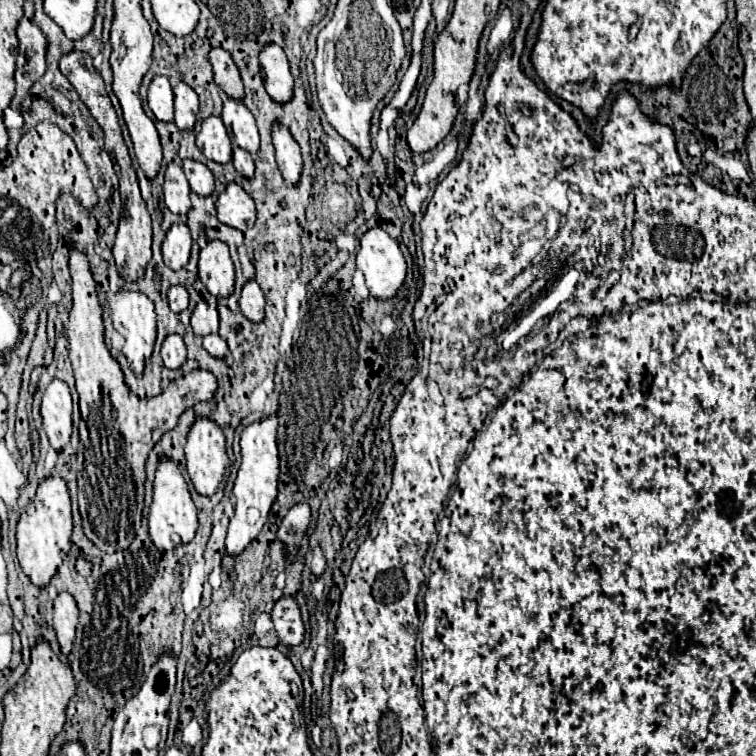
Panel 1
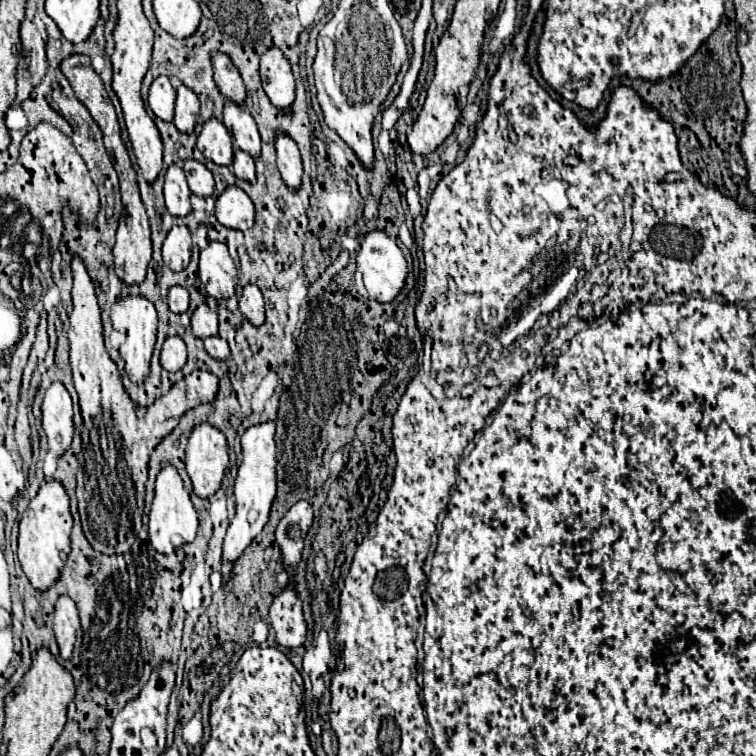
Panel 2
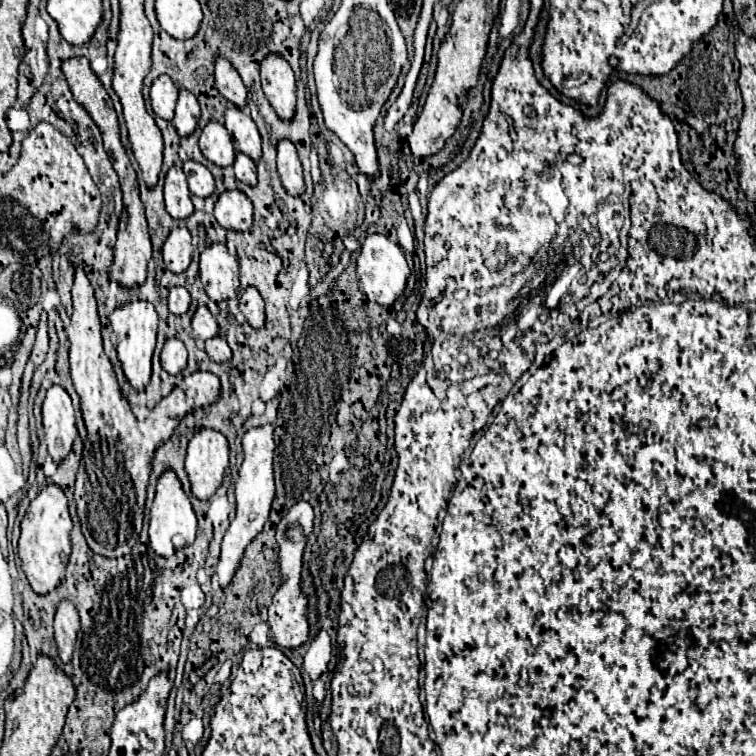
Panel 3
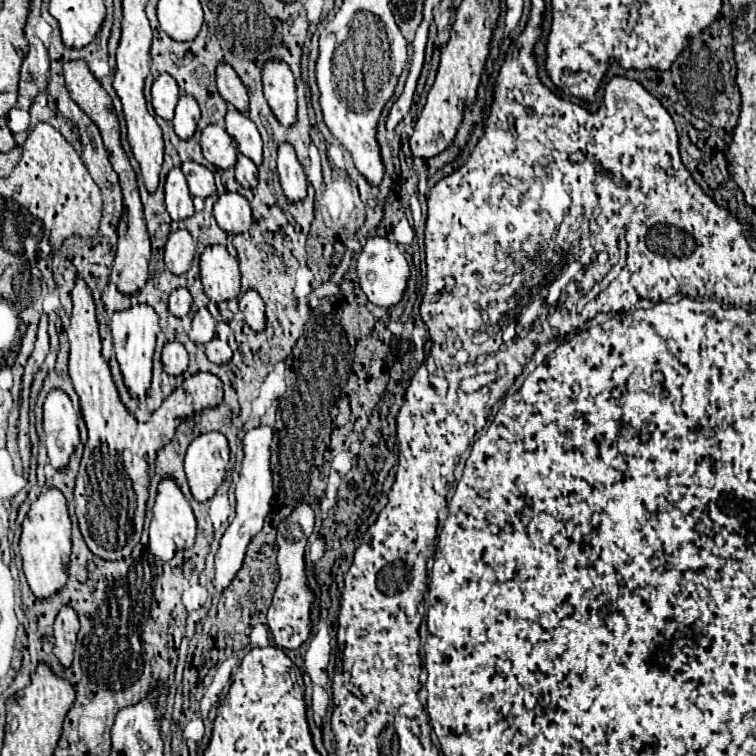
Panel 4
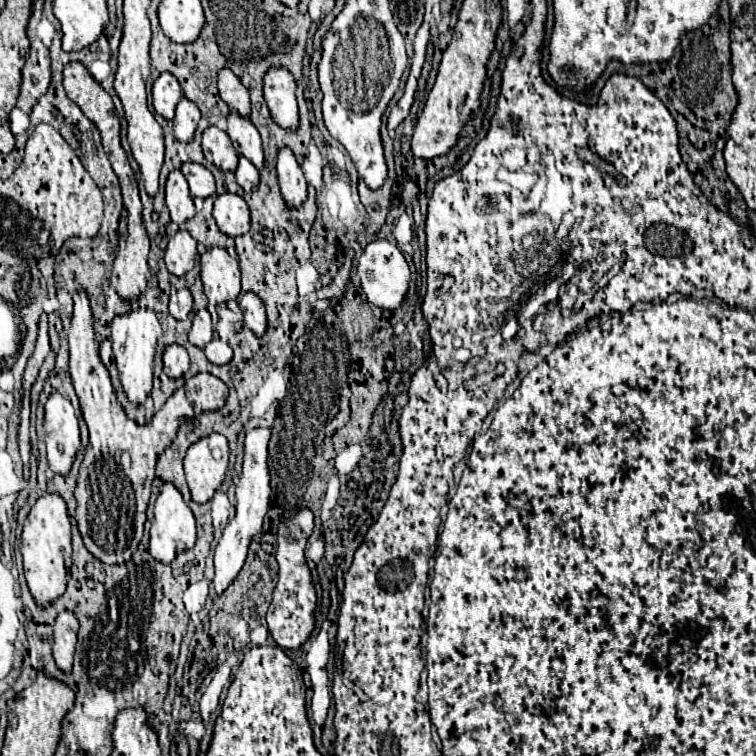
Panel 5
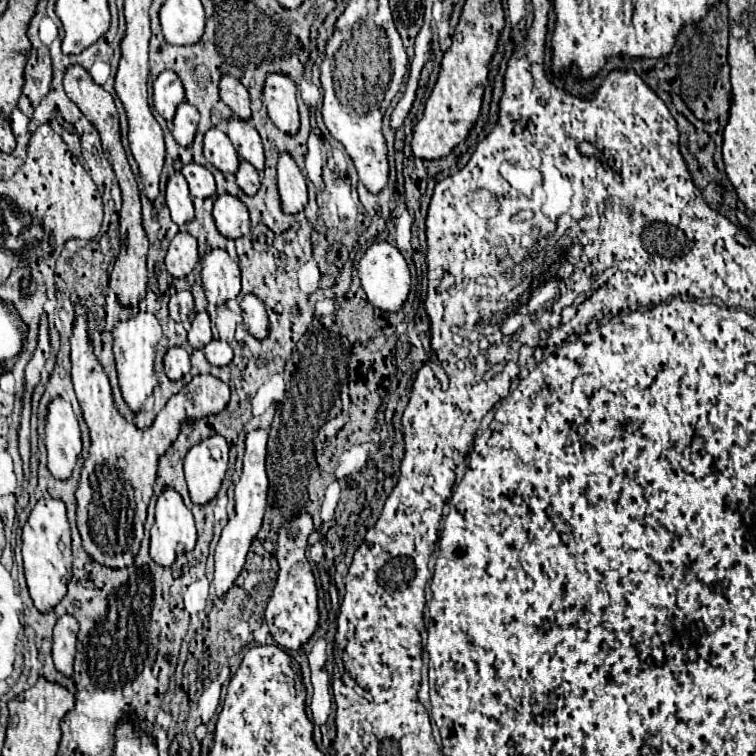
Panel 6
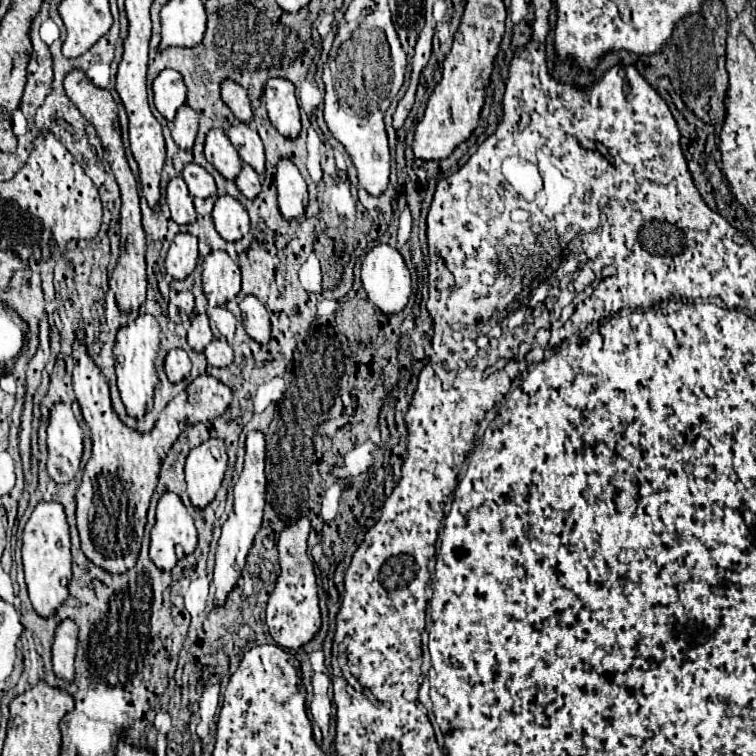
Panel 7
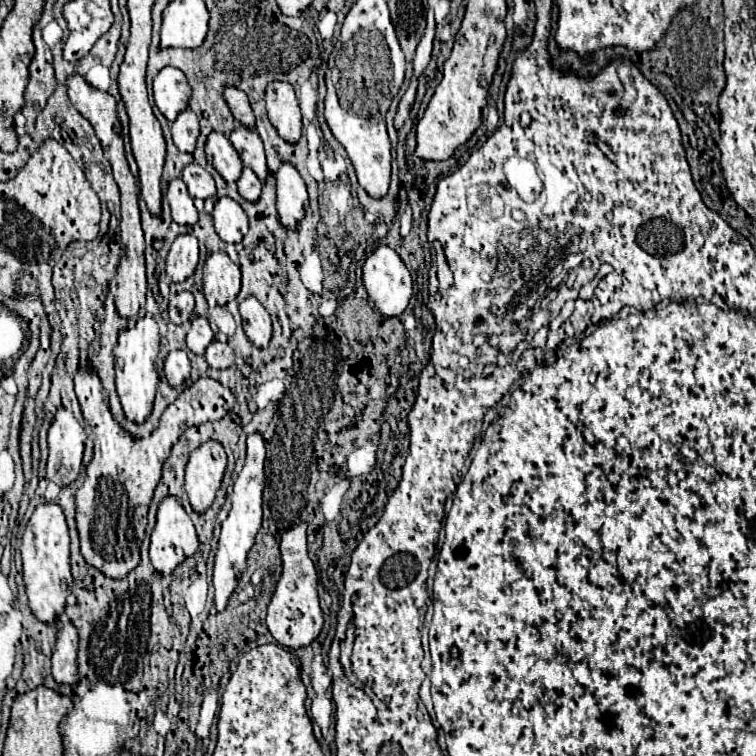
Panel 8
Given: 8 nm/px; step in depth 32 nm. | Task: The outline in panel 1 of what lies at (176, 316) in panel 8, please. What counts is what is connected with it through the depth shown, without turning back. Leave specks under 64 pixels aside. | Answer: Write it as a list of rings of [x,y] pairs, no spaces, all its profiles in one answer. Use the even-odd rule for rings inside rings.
[[[172,286],[168,290],[168,302],[172,312],[182,312],[188,308],[188,290],[184,286]]]

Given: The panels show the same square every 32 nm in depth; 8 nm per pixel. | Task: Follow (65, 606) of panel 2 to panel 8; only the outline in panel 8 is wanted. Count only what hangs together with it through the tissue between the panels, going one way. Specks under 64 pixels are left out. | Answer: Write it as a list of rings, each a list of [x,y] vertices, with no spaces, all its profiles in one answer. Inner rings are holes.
[[[72,622],[60,626],[56,634],[56,646],[52,654],[52,676],[56,682],[74,684],[76,676],[76,650],[78,650],[78,632]]]

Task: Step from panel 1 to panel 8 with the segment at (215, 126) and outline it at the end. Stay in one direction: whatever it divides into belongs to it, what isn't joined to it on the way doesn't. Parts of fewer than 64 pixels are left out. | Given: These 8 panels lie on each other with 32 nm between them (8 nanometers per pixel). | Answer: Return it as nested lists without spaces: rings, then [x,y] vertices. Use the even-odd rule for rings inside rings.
[[[210,132],[206,140],[206,158],[226,182],[236,182],[242,172],[242,160],[226,134]]]

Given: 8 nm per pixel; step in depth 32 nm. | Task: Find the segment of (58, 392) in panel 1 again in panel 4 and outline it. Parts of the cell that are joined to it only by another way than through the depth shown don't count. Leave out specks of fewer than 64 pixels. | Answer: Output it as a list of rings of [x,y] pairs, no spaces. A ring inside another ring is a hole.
[[[52,388],[44,402],[44,432],[48,458],[54,468],[64,468],[74,452],[78,436],[78,420],[68,394],[60,388]]]

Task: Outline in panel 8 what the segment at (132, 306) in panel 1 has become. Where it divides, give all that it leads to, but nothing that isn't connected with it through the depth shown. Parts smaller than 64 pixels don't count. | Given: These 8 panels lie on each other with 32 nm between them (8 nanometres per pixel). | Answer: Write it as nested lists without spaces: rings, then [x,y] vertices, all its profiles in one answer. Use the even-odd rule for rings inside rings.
[[[142,316],[124,332],[118,336],[118,344],[114,348],[116,356],[116,390],[122,402],[122,408],[126,416],[134,422],[144,422],[152,410],[154,394],[156,394],[156,384],[158,384],[158,374],[156,374],[156,356],[160,348],[160,334],[158,334],[158,324],[152,316]]]

